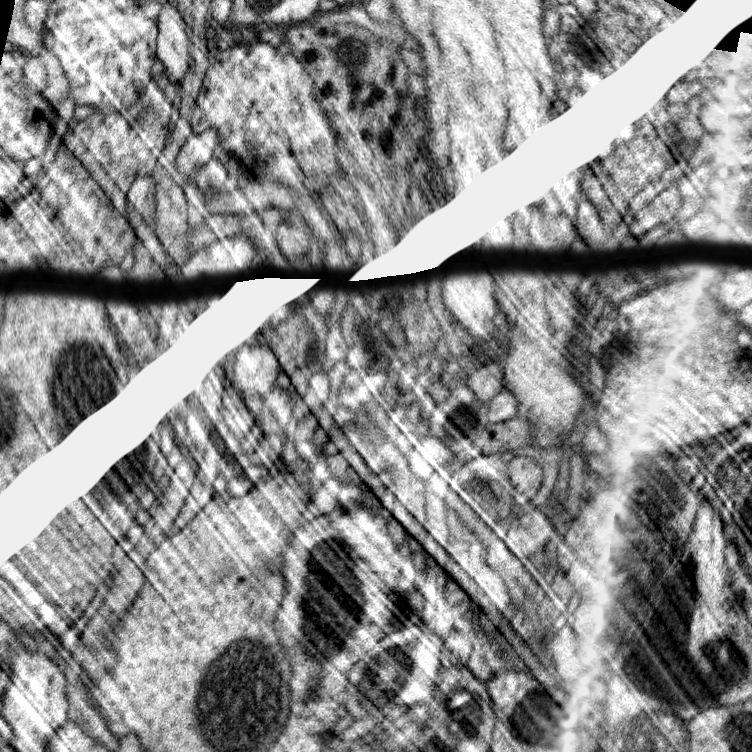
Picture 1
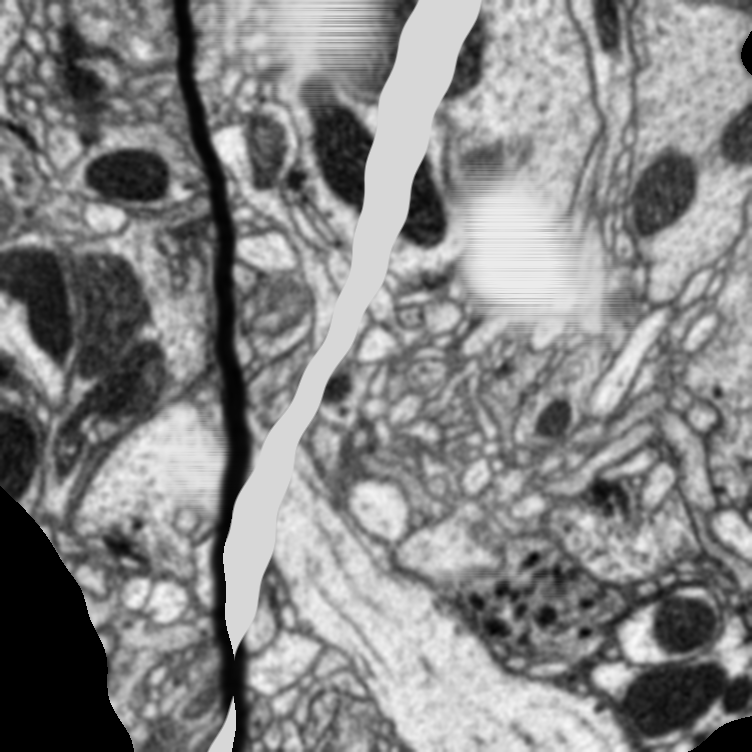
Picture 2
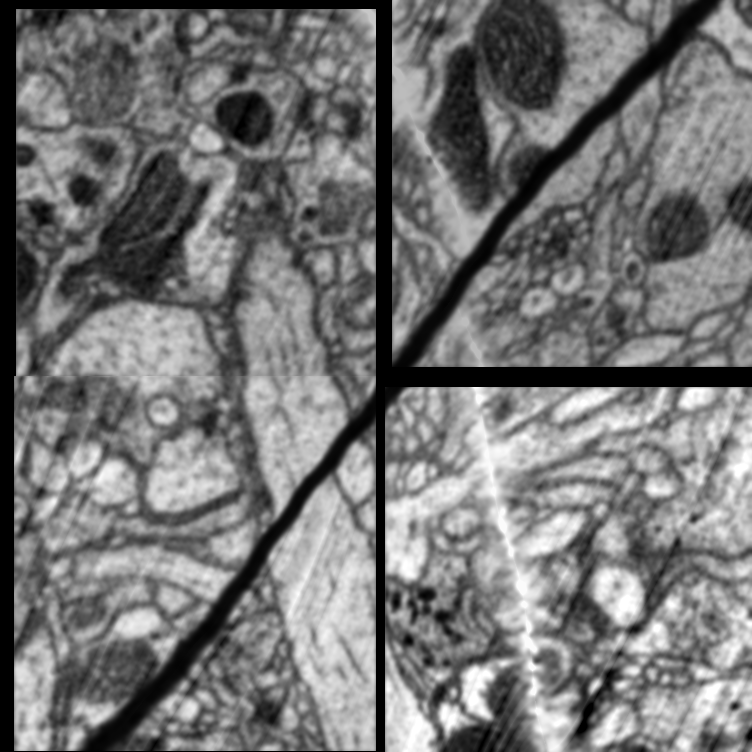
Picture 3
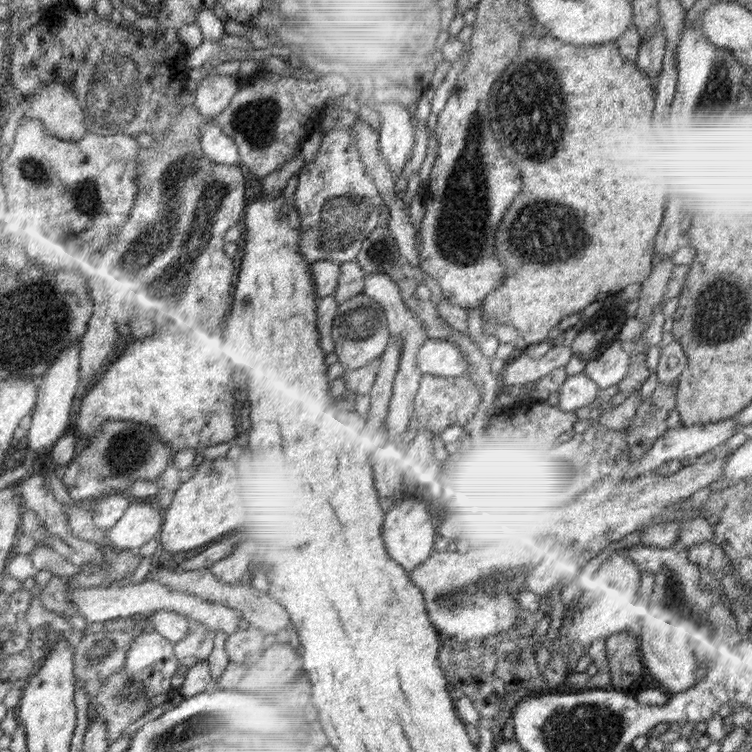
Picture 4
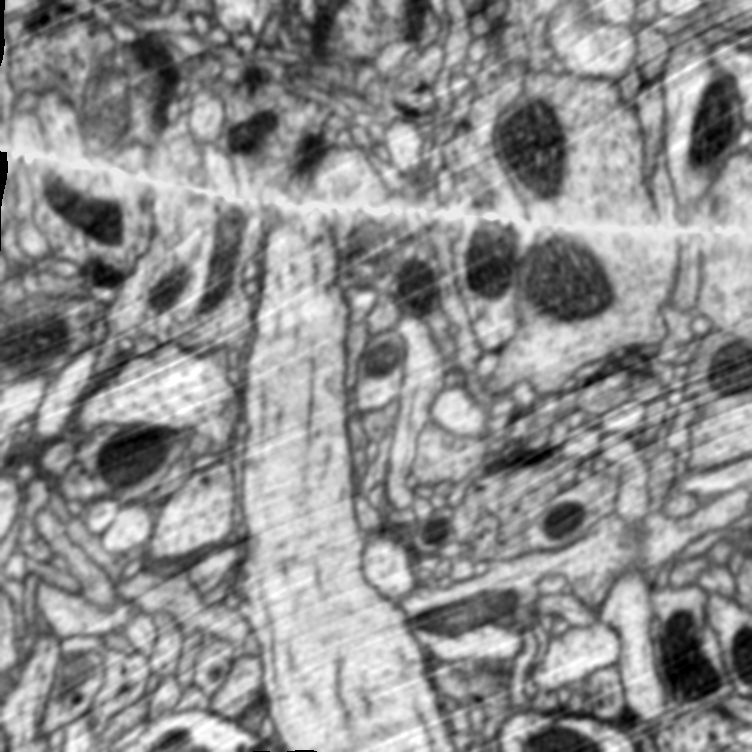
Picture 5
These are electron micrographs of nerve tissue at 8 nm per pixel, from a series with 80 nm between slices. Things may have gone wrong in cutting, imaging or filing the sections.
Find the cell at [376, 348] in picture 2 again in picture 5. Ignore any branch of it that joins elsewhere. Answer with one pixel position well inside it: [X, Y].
[453, 408]

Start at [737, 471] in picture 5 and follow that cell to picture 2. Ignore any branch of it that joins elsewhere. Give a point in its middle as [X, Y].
[613, 387]

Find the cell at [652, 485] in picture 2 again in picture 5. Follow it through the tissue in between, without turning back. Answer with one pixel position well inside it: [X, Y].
[581, 651]

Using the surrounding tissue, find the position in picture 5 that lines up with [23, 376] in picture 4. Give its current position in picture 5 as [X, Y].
[31, 386]

